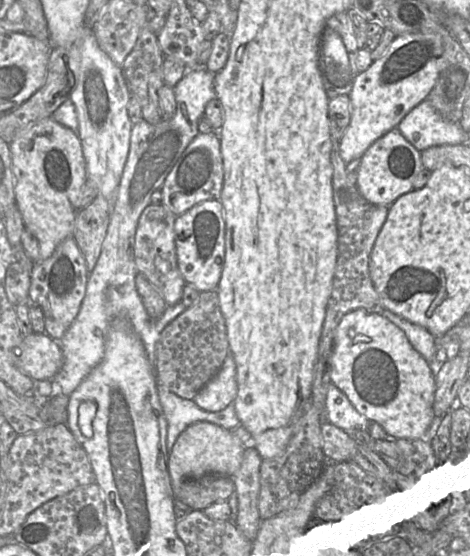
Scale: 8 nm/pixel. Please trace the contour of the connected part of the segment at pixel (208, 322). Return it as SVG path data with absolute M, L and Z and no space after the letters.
M201 292L198 299L162 331L156 345L155 373L157 384L181 398L193 400L214 377L230 353L225 319L218 293Z

